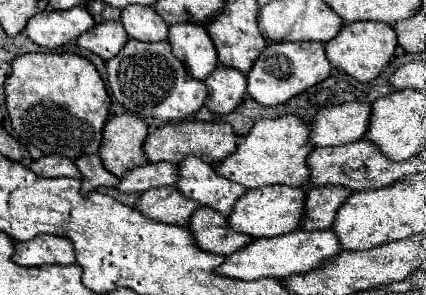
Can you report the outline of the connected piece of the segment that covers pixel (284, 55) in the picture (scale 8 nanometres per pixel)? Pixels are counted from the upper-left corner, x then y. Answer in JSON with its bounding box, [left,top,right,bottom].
[247,42,331,106]

